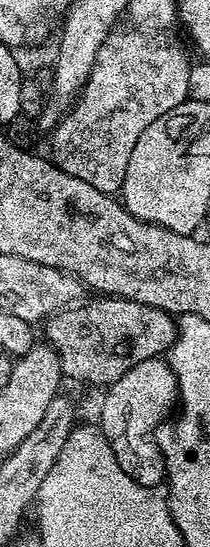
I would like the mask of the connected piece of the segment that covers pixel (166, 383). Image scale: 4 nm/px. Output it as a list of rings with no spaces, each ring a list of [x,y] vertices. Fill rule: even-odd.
[[[162,358],[136,362],[105,391],[98,425],[105,434],[120,468],[138,484],[159,486],[165,481],[166,463],[159,452],[154,433],[171,415],[177,401],[178,379]],[[170,412],[170,414],[169,414]]]

